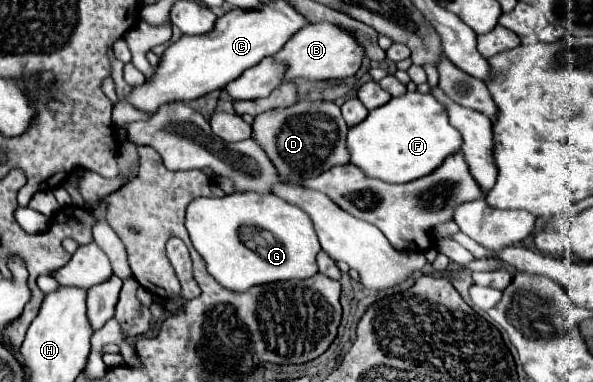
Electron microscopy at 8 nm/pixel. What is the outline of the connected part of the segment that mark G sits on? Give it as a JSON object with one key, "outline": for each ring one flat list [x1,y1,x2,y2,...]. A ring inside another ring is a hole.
{"outline":[[234,192,224,198,196,198,186,210,186,228,194,248,204,258,208,272,224,286,234,292,244,292,256,284,268,284,278,280,304,280,318,272,316,254,320,252,318,236,312,220,298,206,274,196,256,192]]}

